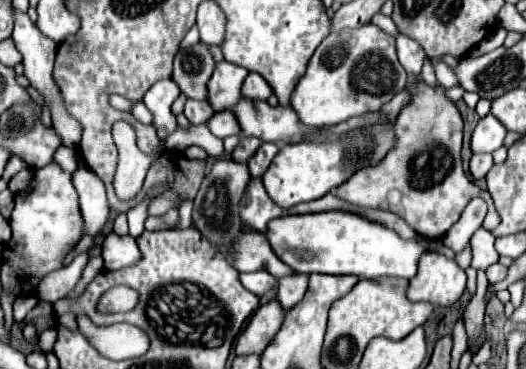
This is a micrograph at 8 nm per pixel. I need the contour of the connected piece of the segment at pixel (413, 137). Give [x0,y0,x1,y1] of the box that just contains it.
[335,82,499,238]

